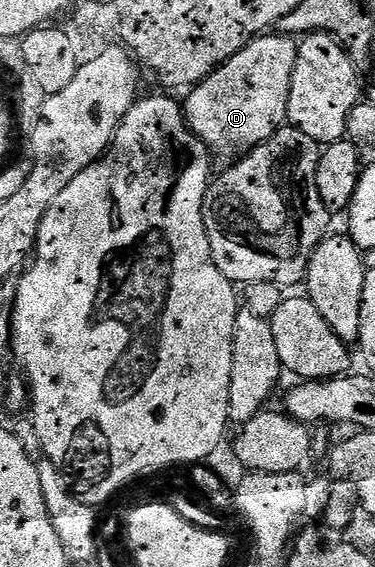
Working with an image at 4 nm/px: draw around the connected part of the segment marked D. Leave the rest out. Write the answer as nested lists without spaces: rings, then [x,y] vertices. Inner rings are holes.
[[[266,33],[256,39],[249,40],[249,44],[239,53],[235,53],[226,63],[221,64],[216,71],[213,71],[206,79],[202,79],[188,92],[189,100],[184,100],[183,110],[185,112],[185,122],[188,123],[197,136],[208,145],[210,152],[225,161],[236,161],[243,155],[248,155],[250,151],[255,150],[261,143],[266,143],[276,131],[286,122],[285,114],[287,113],[287,97],[291,93],[291,75],[295,69],[295,57],[297,56],[298,40],[296,38],[283,35],[280,33]]]

